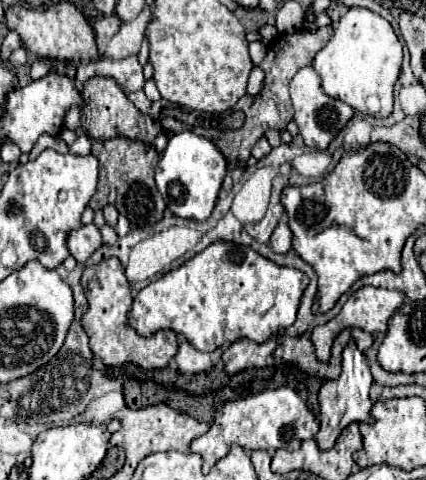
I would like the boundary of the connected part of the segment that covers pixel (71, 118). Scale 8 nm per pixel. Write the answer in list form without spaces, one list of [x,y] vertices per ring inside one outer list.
[[[71,106],[69,112],[65,114],[65,128],[77,130],[79,124],[81,124],[81,108],[79,106]]]

